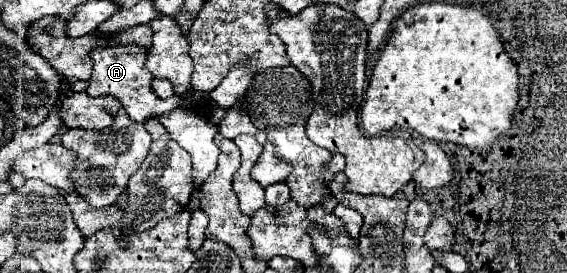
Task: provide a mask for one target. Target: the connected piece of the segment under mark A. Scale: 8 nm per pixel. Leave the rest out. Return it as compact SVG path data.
M135 44L111 46L111 48L97 48L89 56L93 56L95 66L93 66L93 74L91 74L91 80L89 80L87 94L89 96L103 96L103 94L115 96L123 104L123 108L127 110L131 120L145 122L145 120L149 120L153 116L161 116L161 114L171 112L171 110L181 106L181 98L177 94L167 98L167 100L161 100L153 92L153 88L151 88L153 76L145 68L145 60L147 60L145 48L135 46Z

